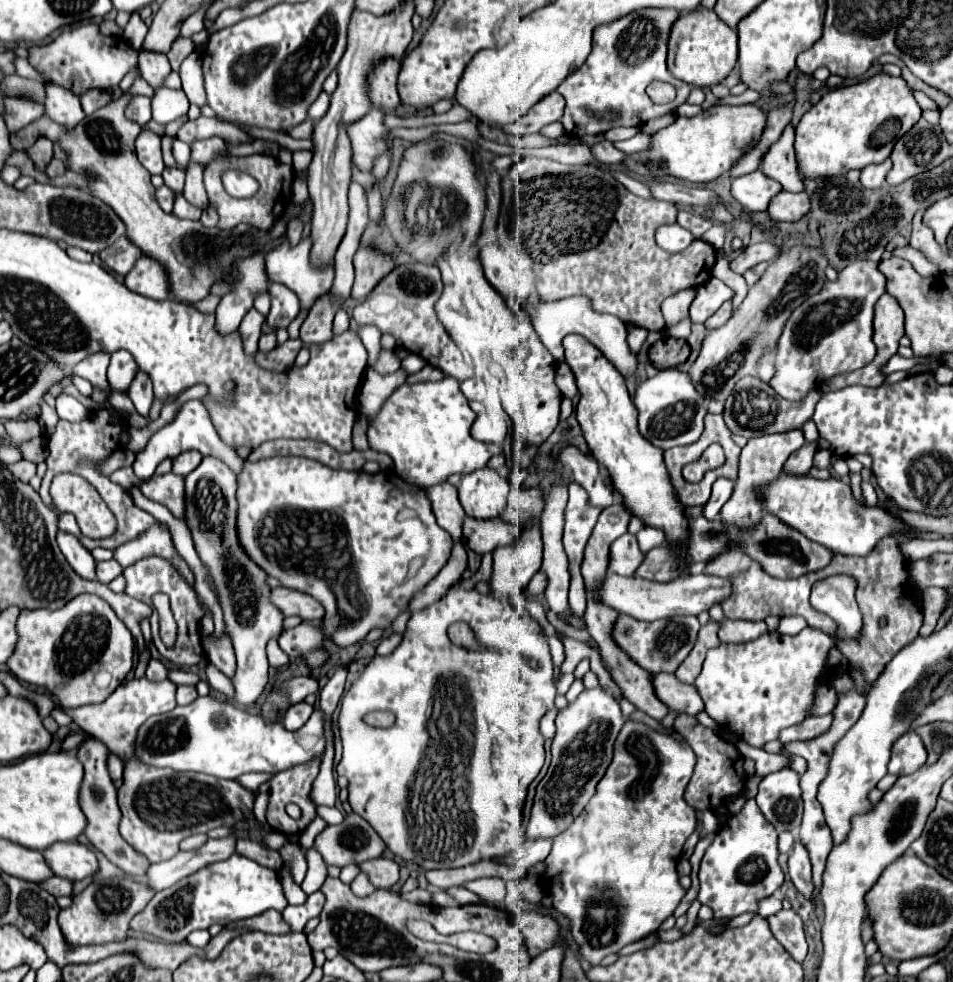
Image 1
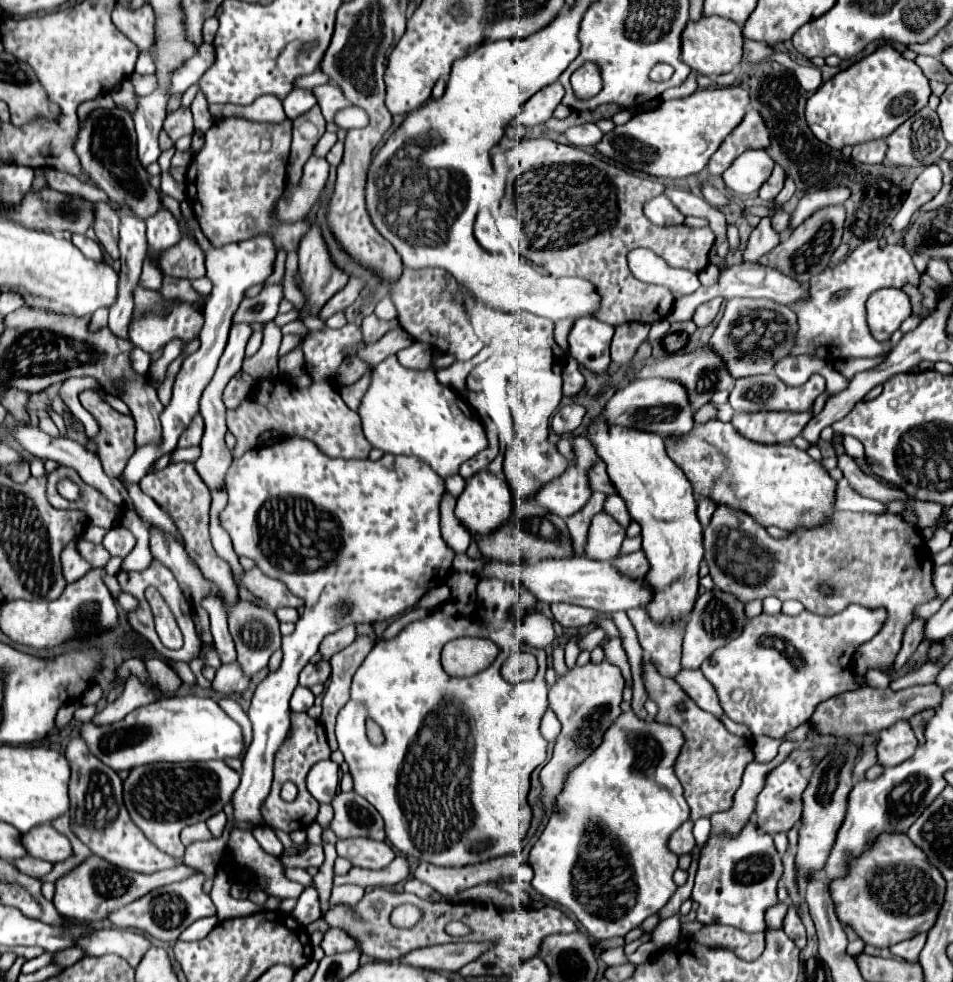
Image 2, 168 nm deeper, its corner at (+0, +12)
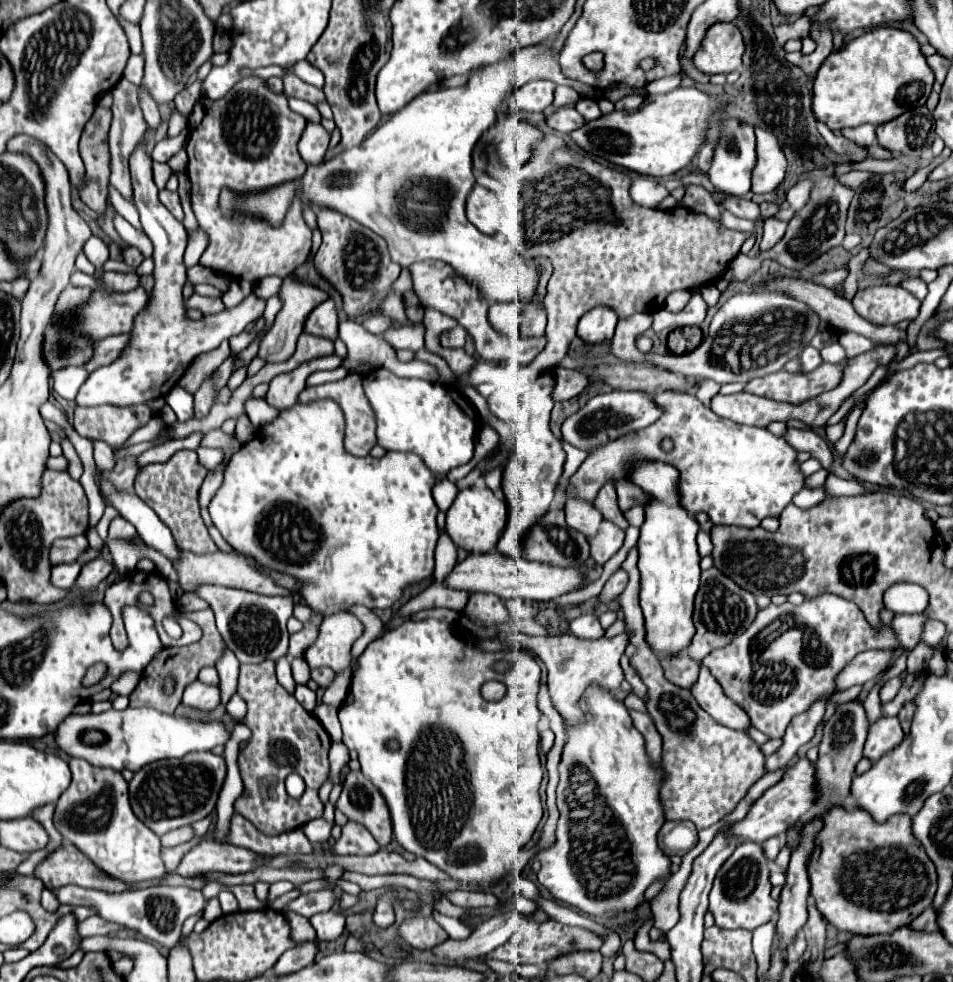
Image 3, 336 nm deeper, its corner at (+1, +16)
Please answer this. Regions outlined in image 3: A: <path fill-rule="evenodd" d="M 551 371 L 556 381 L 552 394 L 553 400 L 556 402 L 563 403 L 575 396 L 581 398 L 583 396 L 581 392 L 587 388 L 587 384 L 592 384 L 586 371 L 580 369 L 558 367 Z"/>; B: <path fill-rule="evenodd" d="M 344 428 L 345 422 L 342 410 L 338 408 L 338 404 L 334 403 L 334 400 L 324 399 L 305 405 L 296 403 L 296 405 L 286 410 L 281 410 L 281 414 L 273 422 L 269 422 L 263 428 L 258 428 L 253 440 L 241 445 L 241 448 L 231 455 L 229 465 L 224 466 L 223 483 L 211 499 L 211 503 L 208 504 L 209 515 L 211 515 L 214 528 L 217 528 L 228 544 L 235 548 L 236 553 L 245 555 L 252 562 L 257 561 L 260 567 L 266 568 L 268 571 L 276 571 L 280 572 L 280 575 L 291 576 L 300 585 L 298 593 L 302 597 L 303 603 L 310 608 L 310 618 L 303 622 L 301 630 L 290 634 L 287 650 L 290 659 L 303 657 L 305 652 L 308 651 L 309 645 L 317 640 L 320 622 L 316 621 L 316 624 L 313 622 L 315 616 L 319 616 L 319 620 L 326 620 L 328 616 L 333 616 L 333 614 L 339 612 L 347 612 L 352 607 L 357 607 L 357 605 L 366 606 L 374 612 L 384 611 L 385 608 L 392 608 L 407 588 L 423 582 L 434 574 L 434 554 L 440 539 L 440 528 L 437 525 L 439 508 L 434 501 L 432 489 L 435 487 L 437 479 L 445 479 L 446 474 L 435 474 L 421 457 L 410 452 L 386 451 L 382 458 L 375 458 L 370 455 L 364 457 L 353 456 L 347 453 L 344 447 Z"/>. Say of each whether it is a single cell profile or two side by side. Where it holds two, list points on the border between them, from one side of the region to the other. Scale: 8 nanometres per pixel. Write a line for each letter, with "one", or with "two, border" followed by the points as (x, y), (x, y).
A: one
B: one

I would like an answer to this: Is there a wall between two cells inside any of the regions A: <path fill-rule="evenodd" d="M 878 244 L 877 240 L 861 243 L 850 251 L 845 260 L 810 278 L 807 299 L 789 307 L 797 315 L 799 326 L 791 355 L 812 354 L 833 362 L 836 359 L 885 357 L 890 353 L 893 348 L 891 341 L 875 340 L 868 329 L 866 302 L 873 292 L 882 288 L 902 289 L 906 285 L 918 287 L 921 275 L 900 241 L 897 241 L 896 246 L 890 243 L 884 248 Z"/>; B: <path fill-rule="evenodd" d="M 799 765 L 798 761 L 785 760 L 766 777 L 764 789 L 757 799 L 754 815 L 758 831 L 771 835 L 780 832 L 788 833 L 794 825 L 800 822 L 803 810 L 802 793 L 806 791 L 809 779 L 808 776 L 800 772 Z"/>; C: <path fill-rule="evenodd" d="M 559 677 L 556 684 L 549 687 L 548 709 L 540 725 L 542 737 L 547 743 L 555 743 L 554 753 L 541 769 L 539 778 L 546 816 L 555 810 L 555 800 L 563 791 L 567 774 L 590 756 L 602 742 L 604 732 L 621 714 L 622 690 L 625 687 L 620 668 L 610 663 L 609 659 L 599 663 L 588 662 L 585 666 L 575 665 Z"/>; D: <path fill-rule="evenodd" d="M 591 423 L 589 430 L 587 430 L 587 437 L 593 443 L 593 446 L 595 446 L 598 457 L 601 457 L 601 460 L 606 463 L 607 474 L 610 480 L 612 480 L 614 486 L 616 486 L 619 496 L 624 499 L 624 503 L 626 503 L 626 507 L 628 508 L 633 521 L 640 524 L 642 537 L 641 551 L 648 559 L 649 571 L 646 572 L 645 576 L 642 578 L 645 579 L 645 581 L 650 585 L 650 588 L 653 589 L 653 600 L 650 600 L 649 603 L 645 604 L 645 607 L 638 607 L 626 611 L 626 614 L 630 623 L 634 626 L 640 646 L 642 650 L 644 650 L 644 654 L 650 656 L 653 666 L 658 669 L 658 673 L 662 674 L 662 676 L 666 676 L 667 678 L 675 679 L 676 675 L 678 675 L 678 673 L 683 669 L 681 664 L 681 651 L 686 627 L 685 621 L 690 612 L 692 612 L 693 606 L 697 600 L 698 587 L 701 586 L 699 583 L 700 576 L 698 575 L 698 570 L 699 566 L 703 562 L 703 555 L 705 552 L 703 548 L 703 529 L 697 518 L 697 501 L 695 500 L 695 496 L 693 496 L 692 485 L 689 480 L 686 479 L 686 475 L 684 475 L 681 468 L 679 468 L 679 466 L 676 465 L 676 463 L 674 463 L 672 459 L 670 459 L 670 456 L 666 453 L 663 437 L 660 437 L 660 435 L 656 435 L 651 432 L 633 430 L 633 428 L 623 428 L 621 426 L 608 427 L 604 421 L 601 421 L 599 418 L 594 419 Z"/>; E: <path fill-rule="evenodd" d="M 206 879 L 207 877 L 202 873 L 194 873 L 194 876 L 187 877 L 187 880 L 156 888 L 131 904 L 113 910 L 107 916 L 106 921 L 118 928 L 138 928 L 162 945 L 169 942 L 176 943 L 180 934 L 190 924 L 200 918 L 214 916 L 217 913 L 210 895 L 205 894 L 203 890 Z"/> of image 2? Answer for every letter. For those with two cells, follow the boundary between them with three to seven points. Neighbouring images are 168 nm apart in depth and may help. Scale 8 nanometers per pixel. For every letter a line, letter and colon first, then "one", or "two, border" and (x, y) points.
A: one
B: one
C: two, border (548, 709), (553, 711), (560, 725), (560, 731), (555, 742)
D: two, border (645, 607), (646, 613), (654, 621), (684, 621)
E: one

